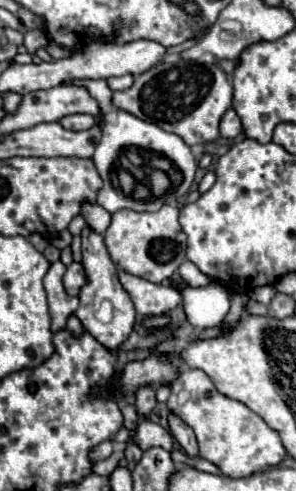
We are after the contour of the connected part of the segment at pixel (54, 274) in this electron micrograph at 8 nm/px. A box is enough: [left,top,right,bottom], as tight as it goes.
[43,261,79,333]

